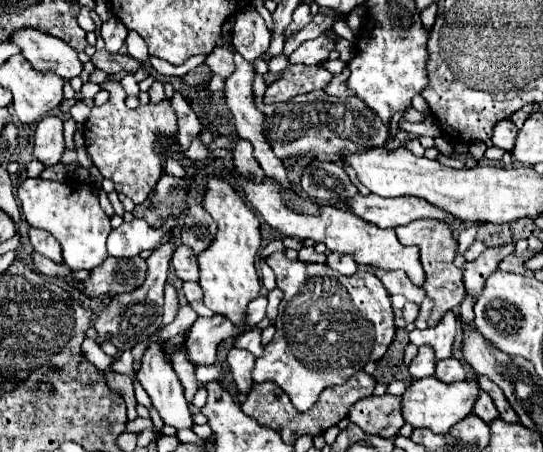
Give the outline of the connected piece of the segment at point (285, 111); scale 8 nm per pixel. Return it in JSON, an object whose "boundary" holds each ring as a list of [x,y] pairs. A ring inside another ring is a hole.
{"boundary":[[[254,70],[254,95],[256,107],[266,115],[264,137],[270,143],[278,159],[292,155],[334,155],[334,151],[358,151],[358,147],[380,147],[388,139],[390,127],[382,127],[374,119],[372,111],[358,97],[330,97],[326,91],[310,91],[308,95],[296,95],[284,103],[264,103],[264,77]]]}

